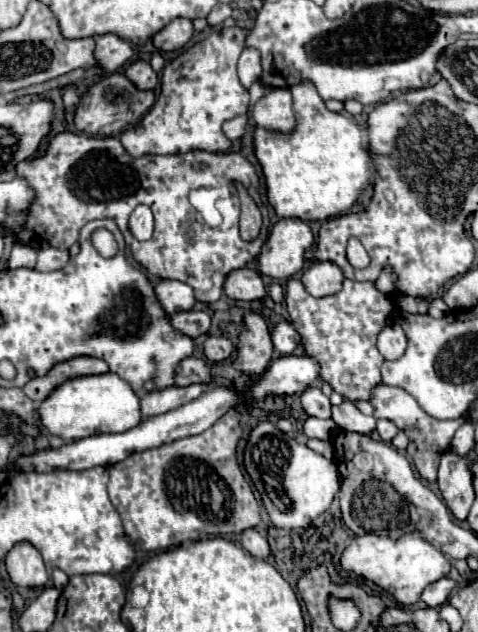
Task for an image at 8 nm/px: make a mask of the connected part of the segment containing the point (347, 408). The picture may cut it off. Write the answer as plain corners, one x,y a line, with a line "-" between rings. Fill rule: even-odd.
344,399
344,403
338,407
332,405
332,421
340,429
356,431
356,433
364,433
364,435
370,435
374,431
374,423
376,423
374,417
362,415
348,399

